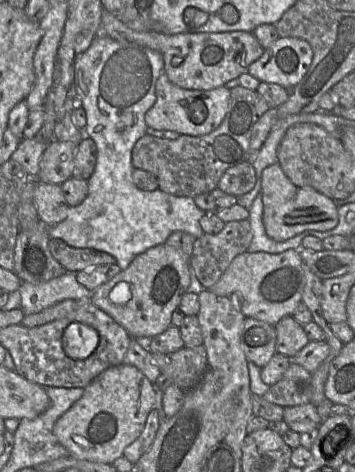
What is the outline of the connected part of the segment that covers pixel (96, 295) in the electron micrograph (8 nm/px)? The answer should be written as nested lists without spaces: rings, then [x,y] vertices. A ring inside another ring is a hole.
[[[163,243],[137,255],[126,269],[91,291],[89,300],[110,315],[132,338],[152,338],[171,326],[172,313],[178,308],[190,281],[189,257]]]

